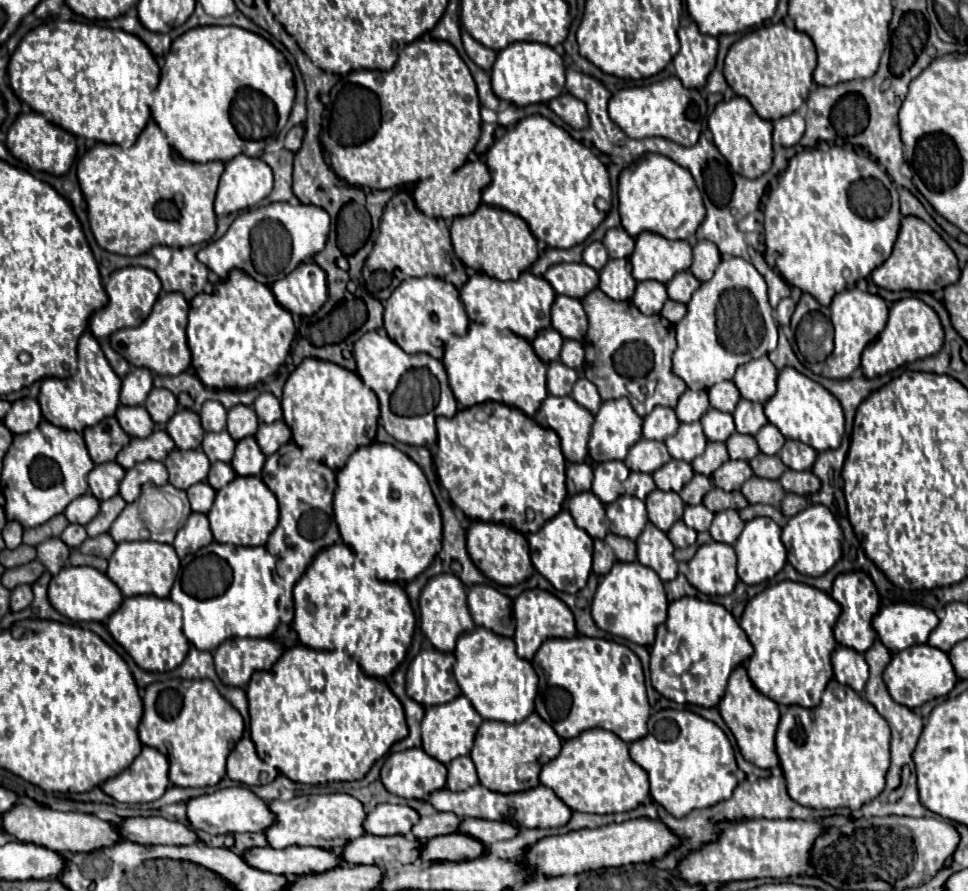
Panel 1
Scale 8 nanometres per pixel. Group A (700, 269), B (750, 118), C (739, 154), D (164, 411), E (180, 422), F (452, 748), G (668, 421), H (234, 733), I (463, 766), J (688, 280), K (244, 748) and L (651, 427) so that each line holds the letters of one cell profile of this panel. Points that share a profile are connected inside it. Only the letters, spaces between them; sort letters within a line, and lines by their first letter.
A
B C
D
E
F
G L
H
I
J
K

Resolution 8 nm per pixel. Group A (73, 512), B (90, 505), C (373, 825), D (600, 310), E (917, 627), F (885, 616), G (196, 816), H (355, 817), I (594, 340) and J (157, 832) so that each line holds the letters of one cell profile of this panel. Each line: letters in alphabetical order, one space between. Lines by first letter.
A B
C
D I
E F
G
H
J

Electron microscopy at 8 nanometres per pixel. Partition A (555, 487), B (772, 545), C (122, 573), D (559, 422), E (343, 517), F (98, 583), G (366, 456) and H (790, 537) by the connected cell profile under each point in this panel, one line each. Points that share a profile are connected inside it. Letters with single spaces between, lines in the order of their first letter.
A
B
C
D
E G
F
H

